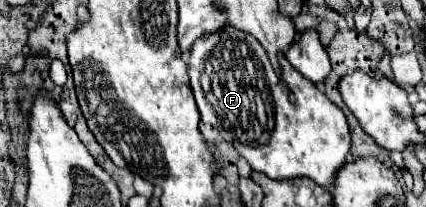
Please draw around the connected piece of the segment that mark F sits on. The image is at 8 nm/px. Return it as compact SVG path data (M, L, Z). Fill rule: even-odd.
M228 25L216 31L216 35L208 35L208 39L196 39L196 43L192 43L188 63L190 85L202 115L202 123L218 129L222 139L234 145L254 171L262 171L270 179L310 177L326 189L332 187L336 171L350 155L350 129L342 109L336 107L316 87L330 73L330 59L324 45L320 43L316 29L306 29L304 33L298 33L296 43L292 43L292 47L286 51L286 57L280 55L280 75L276 75L264 47L260 47L260 43L252 35L248 35L246 31L236 31ZM290 93L295 97L293 103L288 99Z

